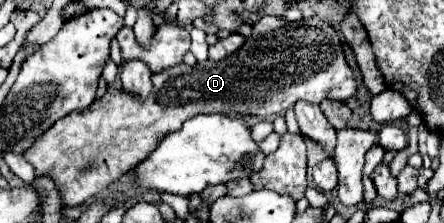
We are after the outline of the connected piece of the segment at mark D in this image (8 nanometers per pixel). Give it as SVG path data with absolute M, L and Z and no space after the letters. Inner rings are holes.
M264 16L252 26L252 34L246 38L246 42L224 60L204 60L196 62L194 66L178 64L166 72L158 72L152 76L152 92L146 98L138 98L126 90L108 88L108 92L90 104L90 108L82 112L70 112L70 116L64 116L52 128L48 128L48 132L34 142L24 158L34 166L36 176L48 174L54 178L64 206L80 206L88 198L106 190L112 182L146 158L164 134L180 130L180 126L196 114L242 114L274 118L284 115L298 100L312 104L320 104L328 98L336 102L348 102L356 96L356 92L358 84L354 80L352 68L346 62L342 36L334 26L318 16L298 22L288 22L282 16Z

